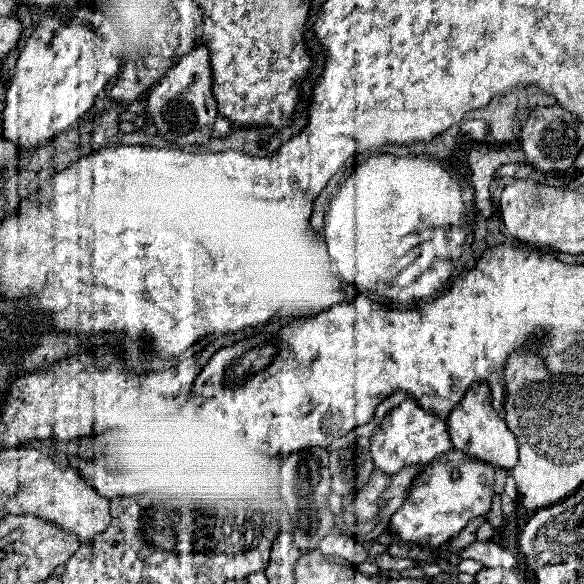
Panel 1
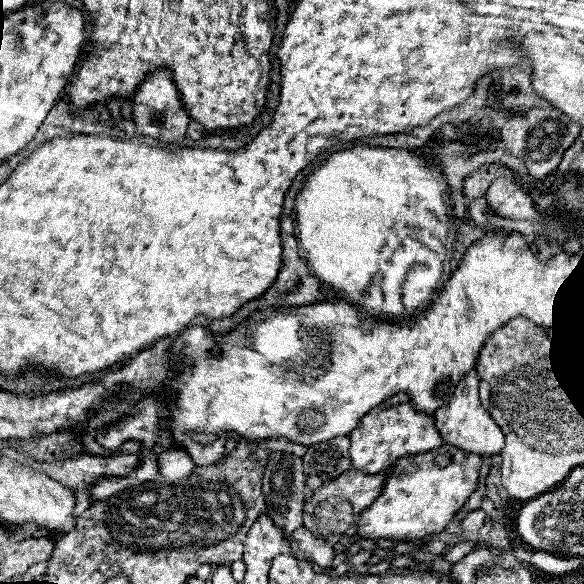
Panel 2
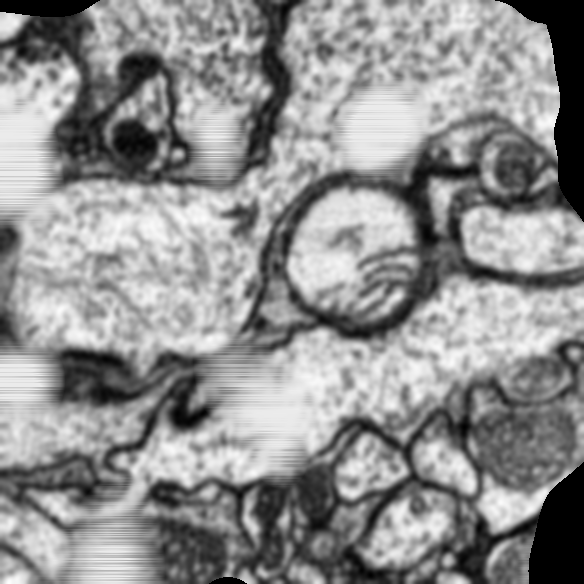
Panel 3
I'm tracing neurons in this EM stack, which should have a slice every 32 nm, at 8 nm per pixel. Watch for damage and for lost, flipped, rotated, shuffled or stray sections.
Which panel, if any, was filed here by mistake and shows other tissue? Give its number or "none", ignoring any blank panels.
none

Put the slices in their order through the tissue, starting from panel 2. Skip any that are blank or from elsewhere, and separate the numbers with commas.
2, 1, 3

